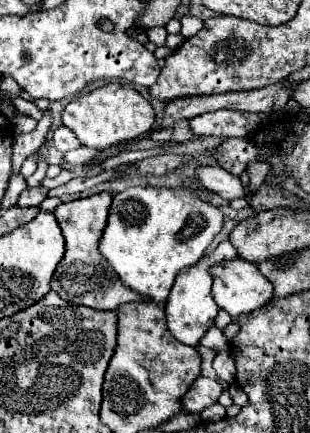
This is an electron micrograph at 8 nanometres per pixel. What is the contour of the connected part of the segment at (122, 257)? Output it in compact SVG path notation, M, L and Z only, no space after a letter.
M129 187L113 197L99 251L125 287L141 293L147 301L163 305L177 273L201 259L221 225L221 211L201 201L191 189Z

